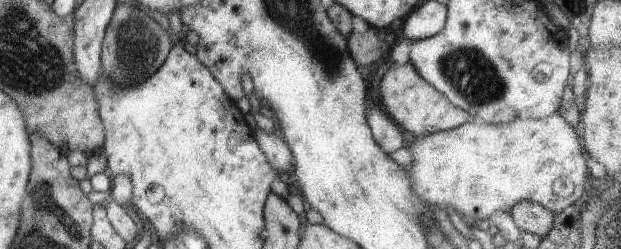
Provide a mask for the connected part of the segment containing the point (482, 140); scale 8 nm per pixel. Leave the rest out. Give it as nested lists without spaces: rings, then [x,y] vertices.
[[[554,113],[553,116],[544,117],[543,119],[517,118],[511,123],[504,124],[483,123],[470,120],[468,123],[461,124],[461,126],[450,130],[433,132],[431,135],[423,137],[408,137],[405,146],[411,150],[411,155],[413,155],[412,165],[405,168],[405,170],[409,179],[412,181],[412,188],[416,196],[425,203],[431,204],[433,208],[439,208],[445,211],[453,209],[453,211],[459,213],[466,221],[472,223],[478,219],[489,219],[489,216],[491,216],[493,212],[512,210],[514,208],[513,204],[516,206],[521,201],[532,201],[541,204],[554,214],[561,213],[565,208],[573,205],[573,202],[577,202],[577,200],[583,196],[583,192],[585,192],[585,182],[587,182],[587,176],[589,176],[587,158],[585,158],[585,154],[583,154],[583,148],[581,148],[581,144],[579,144],[579,138],[577,138],[573,126],[559,113]]]

